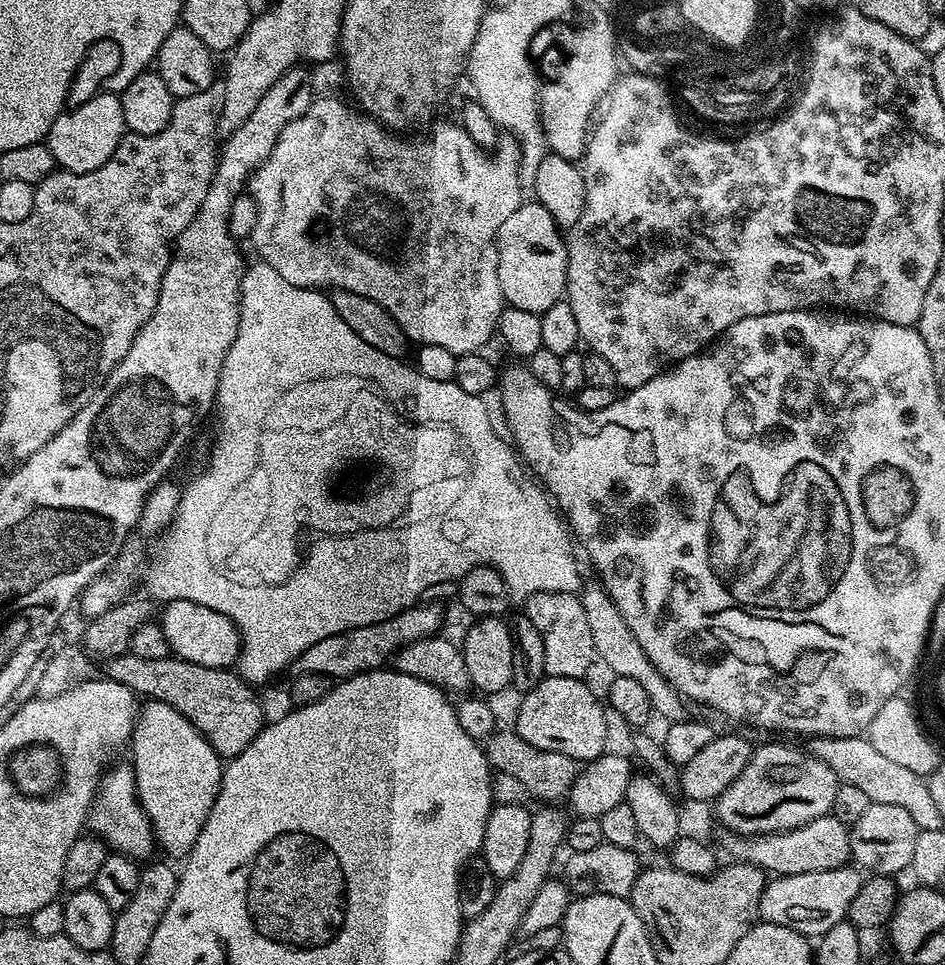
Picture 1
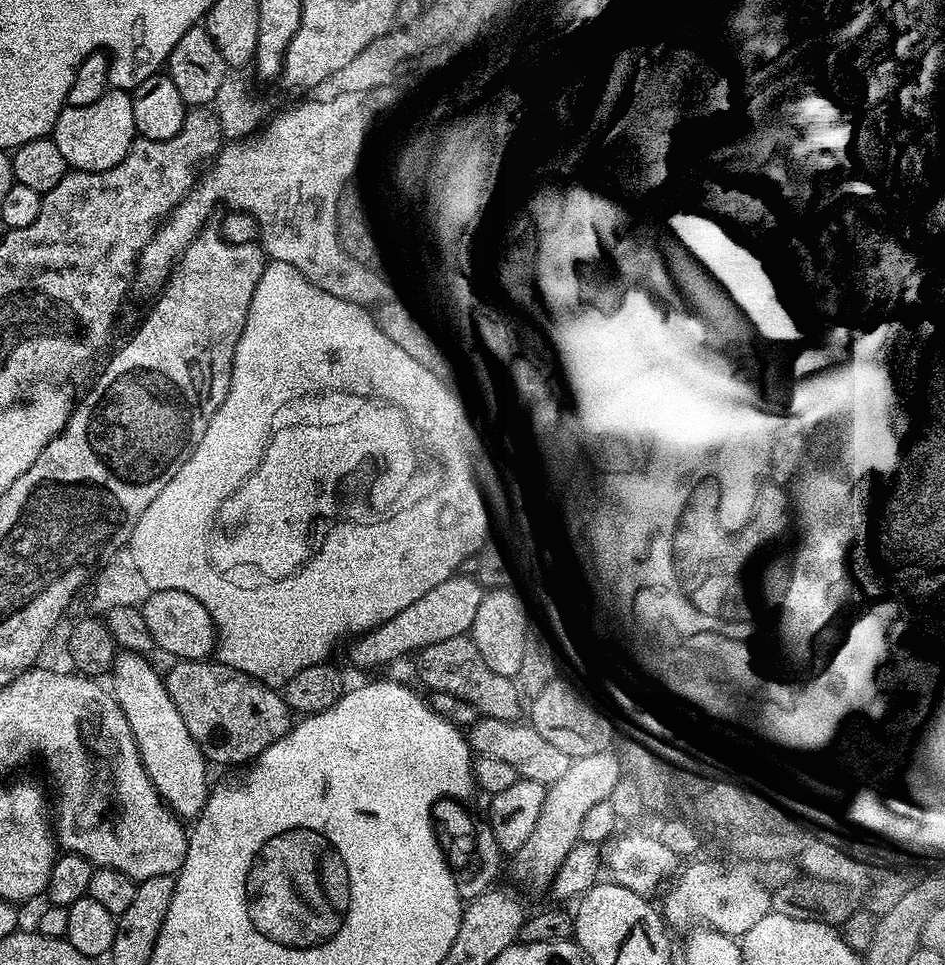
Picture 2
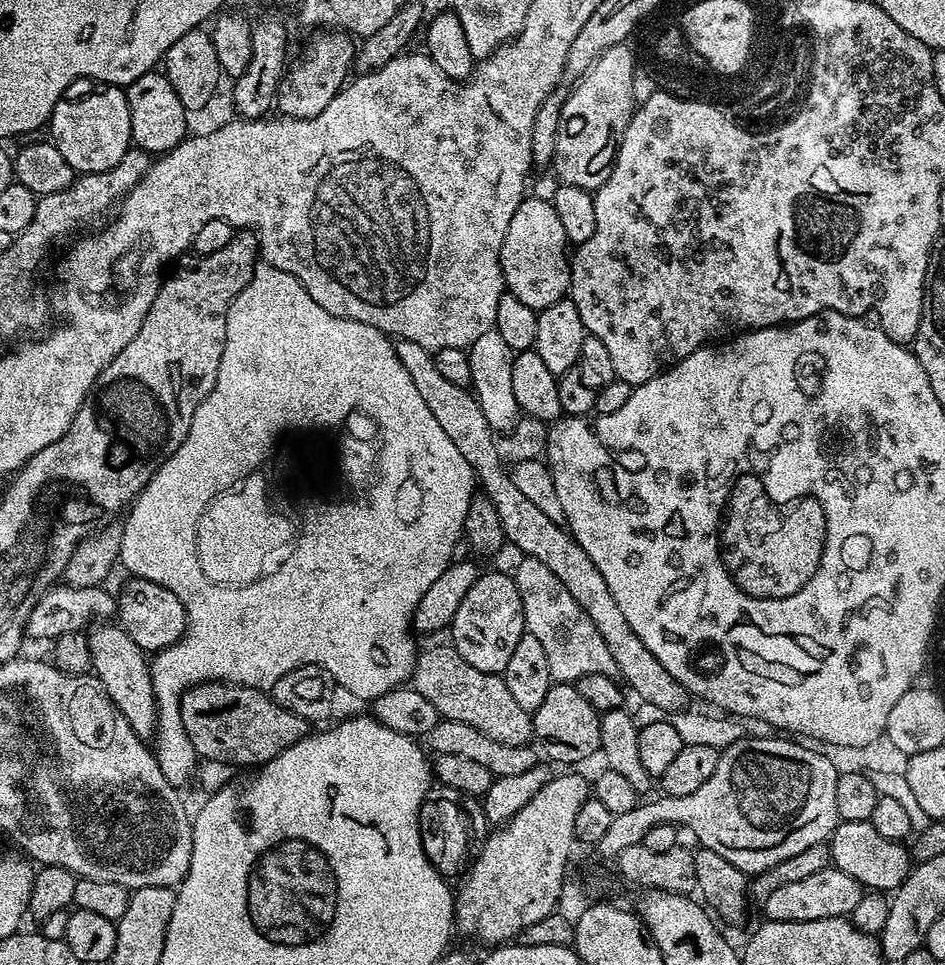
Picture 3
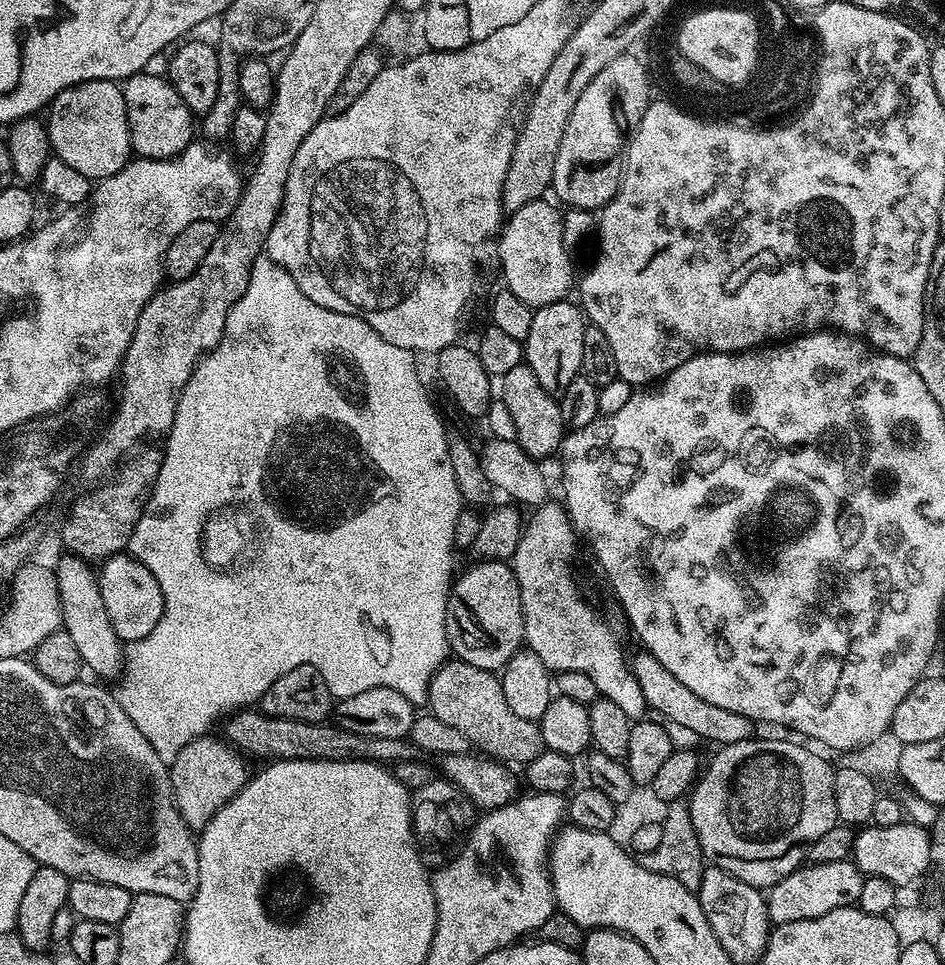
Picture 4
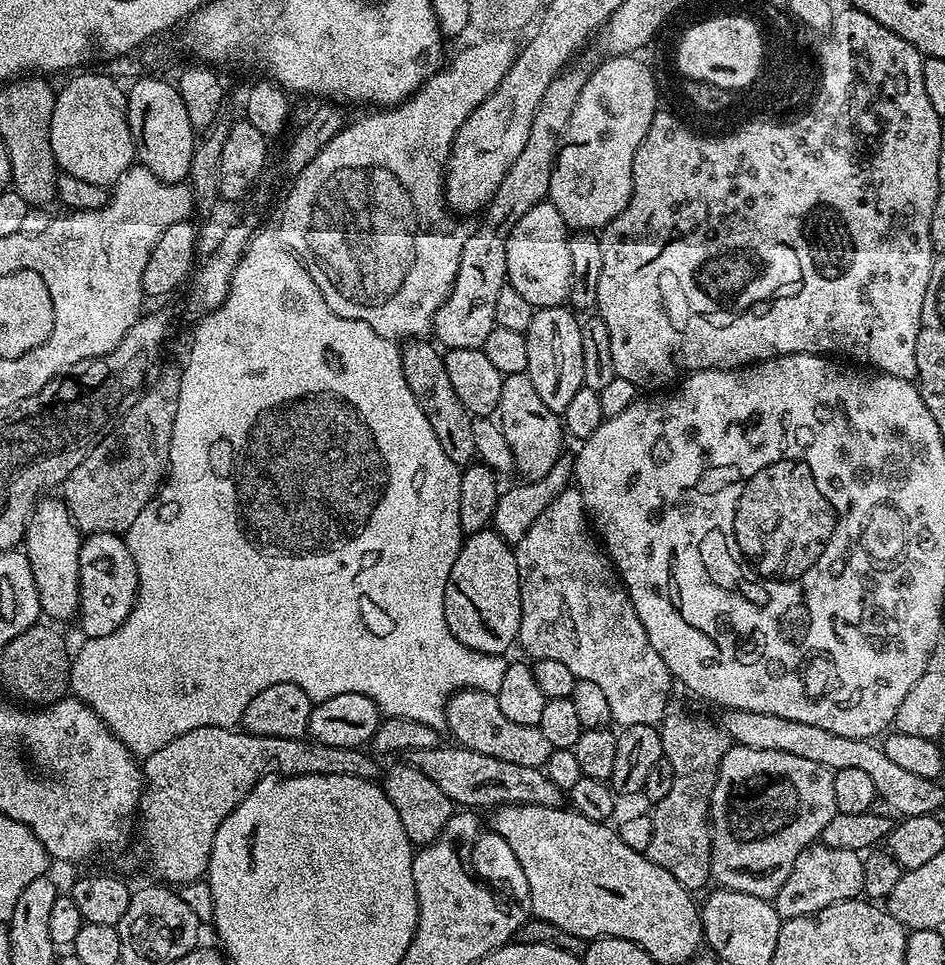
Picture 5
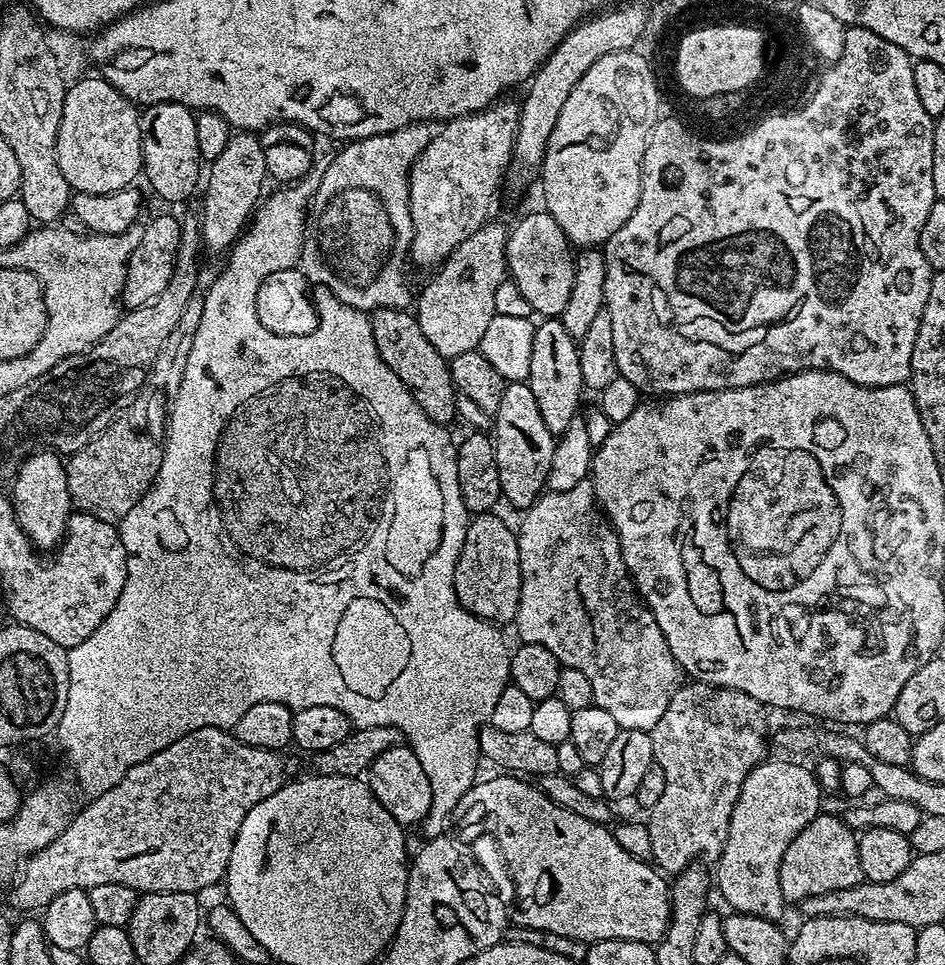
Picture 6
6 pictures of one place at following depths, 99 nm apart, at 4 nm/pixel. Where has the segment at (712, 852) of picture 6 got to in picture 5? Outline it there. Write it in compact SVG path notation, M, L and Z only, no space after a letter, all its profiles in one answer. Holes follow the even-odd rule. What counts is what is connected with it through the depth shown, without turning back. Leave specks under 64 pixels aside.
M673 711L665 715L659 725L660 737L662 738L662 750L664 759L670 762L674 770L674 786L670 786L670 794L666 798L655 801L654 810L650 815L654 822L654 838L650 838L650 846L647 857L658 866L662 866L689 892L696 894L707 880L713 879L712 874L712 826L710 823L710 805L712 803L712 787L716 785L718 765L722 755L722 747L716 741L718 728L711 724L704 716L687 716L684 712Z

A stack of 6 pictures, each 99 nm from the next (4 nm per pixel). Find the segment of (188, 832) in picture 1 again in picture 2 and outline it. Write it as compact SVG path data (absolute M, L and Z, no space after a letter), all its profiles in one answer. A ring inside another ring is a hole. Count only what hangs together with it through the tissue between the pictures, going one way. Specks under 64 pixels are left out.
M120 650L111 664L111 676L110 695L130 726L130 734L138 746L140 761L150 782L158 790L161 800L181 821L195 821L208 801L209 765L200 753L200 748L190 738L174 702L170 702L170 694L164 689L161 673L156 673L151 662L143 655Z

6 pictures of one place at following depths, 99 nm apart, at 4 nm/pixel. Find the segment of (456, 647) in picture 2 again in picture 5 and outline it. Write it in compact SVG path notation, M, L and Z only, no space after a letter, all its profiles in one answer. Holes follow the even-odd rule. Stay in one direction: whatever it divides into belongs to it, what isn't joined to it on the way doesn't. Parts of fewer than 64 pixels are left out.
M465 688L456 692L448 700L448 708L444 712L447 731L452 731L452 736L457 745L462 748L469 748L478 754L490 754L490 758L498 758L502 762L515 762L518 766L534 766L544 768L548 763L553 746L542 734L538 726L522 726L519 722L510 722L506 714L502 714L502 706L498 706L495 695L490 692L480 692L476 688Z

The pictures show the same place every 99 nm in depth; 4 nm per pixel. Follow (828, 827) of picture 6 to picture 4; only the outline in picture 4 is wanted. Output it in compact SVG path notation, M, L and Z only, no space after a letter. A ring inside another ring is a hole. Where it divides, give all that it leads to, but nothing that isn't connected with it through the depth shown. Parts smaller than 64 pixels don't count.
M851 859L821 864L805 863L795 868L786 878L782 878L782 882L767 889L766 899L771 923L778 925L802 922L810 918L822 918L822 914L830 914L830 910L851 908L860 899L864 878L864 873L856 869Z

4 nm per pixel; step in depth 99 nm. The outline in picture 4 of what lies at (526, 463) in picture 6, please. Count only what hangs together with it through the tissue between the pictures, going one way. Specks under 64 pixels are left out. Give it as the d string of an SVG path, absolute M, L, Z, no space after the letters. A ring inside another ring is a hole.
M522 362L501 377L503 403L514 419L515 441L520 444L527 456L536 461L543 461L543 456L555 457L560 450L566 429L561 418L559 401L548 391L543 390L541 382L534 375L534 370L526 362Z

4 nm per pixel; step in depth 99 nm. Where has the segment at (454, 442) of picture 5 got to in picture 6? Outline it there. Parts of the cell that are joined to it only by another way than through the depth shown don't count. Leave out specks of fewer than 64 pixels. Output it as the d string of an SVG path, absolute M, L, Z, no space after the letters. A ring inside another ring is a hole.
M377 308L371 313L370 319L372 321L372 333L374 334L375 346L378 348L378 354L386 366L390 367L390 370L394 374L398 374L400 380L406 387L411 390L412 397L423 408L423 412L426 413L432 421L449 425L450 420L457 415L456 409L456 397L457 391L453 386L452 371L447 359L438 354L438 350L434 349L426 339L426 334L423 334L422 328L418 326L418 322L413 313L410 313L407 309L400 308Z

